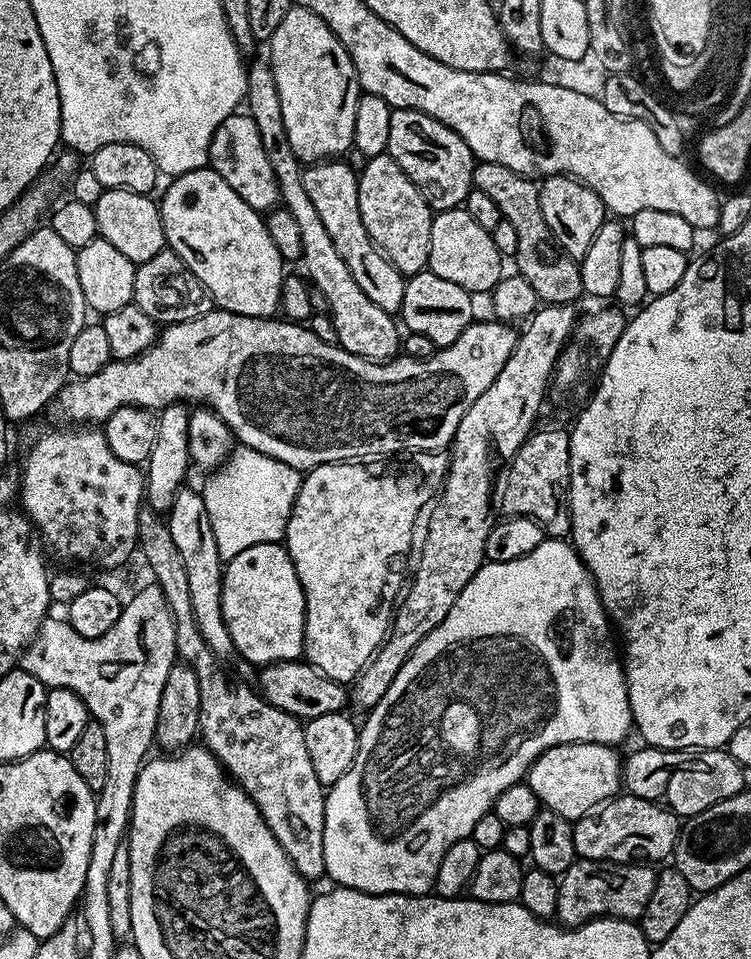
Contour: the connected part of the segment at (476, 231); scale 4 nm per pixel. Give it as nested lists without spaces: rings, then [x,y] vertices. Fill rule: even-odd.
[[[464,207],[448,208],[445,212],[436,212],[430,226],[430,254],[427,271],[454,282],[473,294],[491,293],[505,271],[505,261],[500,255],[498,246],[494,246],[491,232],[482,230]]]

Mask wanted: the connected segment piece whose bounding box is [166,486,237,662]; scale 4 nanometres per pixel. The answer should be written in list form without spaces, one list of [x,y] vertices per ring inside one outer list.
[[[191,486],[180,489],[174,498],[174,506],[166,513],[170,538],[174,538],[174,546],[178,546],[178,554],[182,554],[182,562],[186,565],[186,579],[190,585],[190,602],[194,605],[194,616],[198,622],[198,630],[202,638],[206,638],[206,646],[221,662],[228,662],[231,656],[237,655],[234,638],[230,638],[230,630],[226,630],[226,622],[222,614],[222,582],[224,581],[224,564],[218,554],[218,542],[214,542],[214,526],[210,526],[210,514],[206,514],[206,502],[199,491]]]

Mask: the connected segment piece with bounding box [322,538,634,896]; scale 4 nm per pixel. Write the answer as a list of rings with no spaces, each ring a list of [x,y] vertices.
[[[545,538],[540,545],[536,546],[534,550],[530,550],[524,557],[514,558],[513,561],[506,562],[485,562],[474,574],[474,578],[470,578],[470,582],[466,582],[462,594],[458,594],[454,606],[450,606],[450,614],[446,614],[446,618],[442,618],[442,622],[438,622],[438,626],[434,626],[434,630],[430,630],[430,634],[426,634],[422,638],[422,642],[418,642],[418,646],[414,646],[410,658],[406,658],[402,670],[398,670],[398,678],[394,678],[394,682],[390,682],[390,690],[386,690],[386,694],[382,694],[380,701],[365,715],[368,717],[365,718],[364,724],[362,720],[362,723],[359,725],[360,741],[358,742],[358,750],[354,754],[354,762],[350,766],[350,770],[346,770],[346,774],[342,774],[342,778],[338,778],[338,782],[327,789],[324,798],[324,837],[322,838],[324,870],[327,879],[332,879],[331,883],[341,888],[353,888],[359,892],[369,892],[379,896],[427,896],[436,887],[438,865],[442,863],[442,854],[446,854],[446,850],[450,850],[450,846],[454,846],[454,842],[462,842],[471,837],[478,818],[482,818],[482,814],[495,809],[498,794],[502,794],[502,790],[510,790],[516,784],[521,783],[528,775],[528,767],[546,749],[550,746],[575,744],[576,742],[598,742],[599,744],[616,746],[619,745],[619,740],[626,739],[628,731],[631,733],[634,725],[630,702],[628,701],[628,684],[624,681],[622,656],[618,651],[617,637],[615,640],[612,637],[612,632],[614,633],[614,624],[613,621],[609,620],[608,612],[602,606],[600,592],[596,589],[596,581],[593,580],[592,575],[588,572],[588,567],[584,565],[582,558],[576,553],[576,549],[572,547],[567,539]]]

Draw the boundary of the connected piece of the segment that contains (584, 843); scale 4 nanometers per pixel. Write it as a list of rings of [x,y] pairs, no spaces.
[[[617,794],[599,810],[575,821],[572,833],[579,859],[635,864],[657,862],[656,860],[664,860],[667,856],[669,859],[675,853],[681,827],[681,817],[663,803],[631,794]]]

